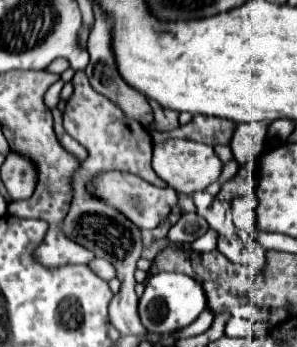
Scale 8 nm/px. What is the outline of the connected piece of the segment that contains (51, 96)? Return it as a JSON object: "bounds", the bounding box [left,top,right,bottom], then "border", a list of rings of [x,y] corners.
{"bounds":[43,81,63,109],"border":[[[57,81],[57,83],[53,83],[53,85],[47,89],[47,93],[45,93],[45,99],[43,99],[43,101],[45,101],[45,105],[47,105],[49,109],[55,109],[55,107],[57,107],[61,87],[63,87],[63,81]]]}

